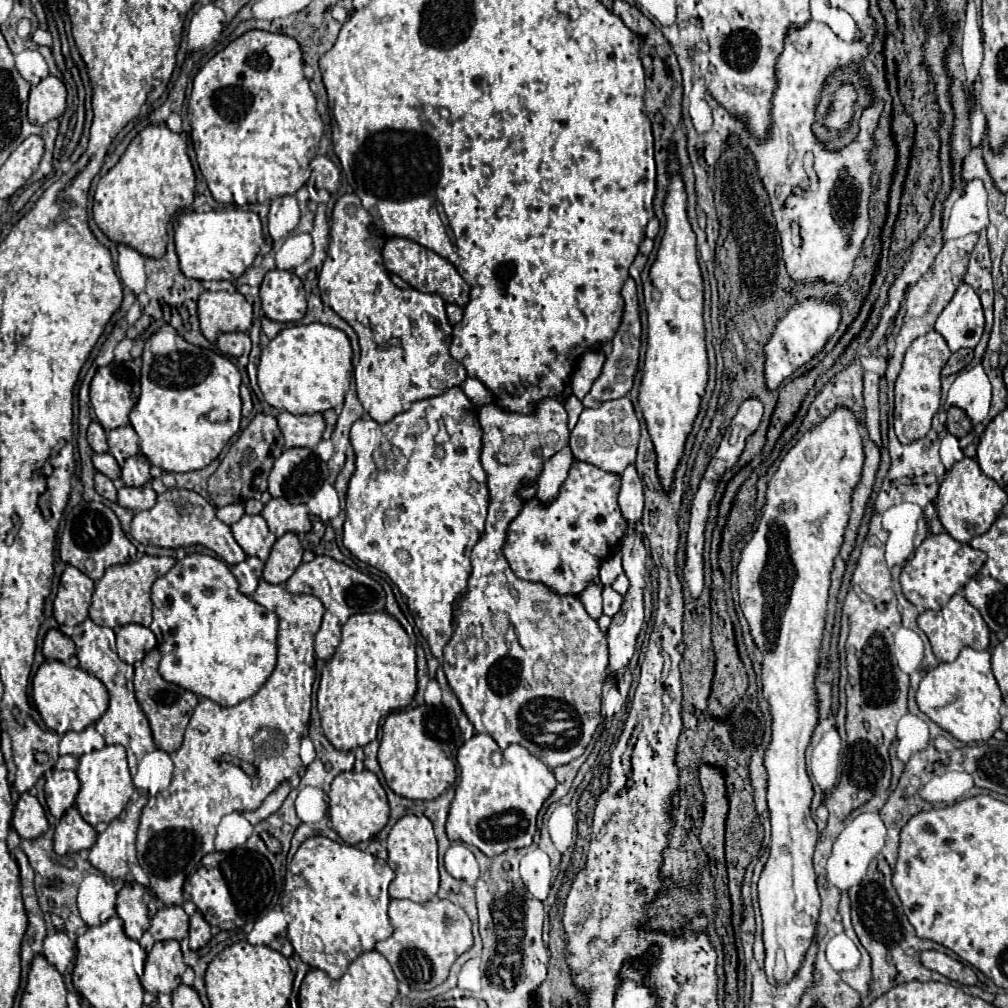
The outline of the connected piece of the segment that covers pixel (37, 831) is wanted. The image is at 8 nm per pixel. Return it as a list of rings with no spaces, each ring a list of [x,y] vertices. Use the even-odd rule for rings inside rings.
[[[22,793],[14,807],[12,825],[22,839],[36,839],[42,833],[46,833],[48,819],[46,819],[46,813],[44,813],[40,801],[36,797],[32,797],[30,793]]]

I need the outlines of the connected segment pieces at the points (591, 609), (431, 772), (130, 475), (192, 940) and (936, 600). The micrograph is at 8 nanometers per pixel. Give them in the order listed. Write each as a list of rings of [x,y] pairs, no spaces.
[[[588,585],[578,597],[584,603],[588,615],[598,621],[602,615],[602,585]]]
[[[418,705],[390,713],[382,725],[382,741],[378,763],[386,777],[386,785],[406,799],[436,799],[456,781],[452,747],[460,739],[456,715],[450,709],[430,709]]]
[[[142,453],[126,459],[126,463],[122,467],[122,479],[130,487],[142,487],[142,485],[150,483],[152,481],[150,461]]]
[[[194,913],[189,920],[189,944],[194,951],[204,947],[208,941],[210,941],[212,933],[210,933],[210,925],[206,923],[206,919],[202,917],[202,913]]]
[[[948,533],[928,535],[902,567],[900,573],[902,593],[916,607],[940,611],[950,601],[952,595],[964,589],[964,585],[970,581],[970,577],[978,573],[984,561],[986,561],[986,553],[970,547],[968,543],[958,543]]]

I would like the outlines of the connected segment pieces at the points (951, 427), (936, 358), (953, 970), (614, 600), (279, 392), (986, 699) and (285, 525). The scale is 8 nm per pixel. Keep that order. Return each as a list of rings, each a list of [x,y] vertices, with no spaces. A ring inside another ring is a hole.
[[[950,407],[948,409],[948,421],[946,421],[946,429],[950,435],[954,437],[964,437],[972,431],[972,421],[966,417],[966,413],[962,413],[962,409],[958,407]]]
[[[930,331],[912,341],[904,355],[904,365],[896,381],[896,401],[894,401],[894,429],[900,443],[912,443],[922,439],[932,425],[932,417],[940,407],[940,371],[950,359],[950,349],[946,339],[938,331]]]
[[[924,951],[922,953],[922,963],[932,969],[942,973],[948,979],[954,979],[962,985],[976,985],[976,973],[972,971],[972,967],[968,963],[962,963],[946,953],[940,951]]]
[[[604,587],[604,615],[614,617],[620,611],[622,595],[618,595],[612,587]]]
[[[310,323],[282,329],[264,349],[258,363],[258,385],[264,401],[292,415],[324,413],[344,403],[353,375],[348,335],[332,325]]]
[[[966,647],[960,651],[956,661],[940,663],[930,669],[920,681],[916,703],[928,719],[932,719],[958,741],[974,743],[990,739],[1002,721],[1002,693],[990,669],[990,653]]]
[[[270,499],[264,505],[262,517],[266,519],[270,531],[276,537],[282,537],[284,533],[308,533],[312,529],[308,519],[308,507],[306,505],[292,505],[286,499]]]

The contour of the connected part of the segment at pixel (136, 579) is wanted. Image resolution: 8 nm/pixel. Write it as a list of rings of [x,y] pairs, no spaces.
[[[144,555],[142,559],[134,563],[124,563],[124,565],[112,565],[106,569],[104,577],[96,581],[96,589],[92,595],[92,605],[90,605],[90,619],[96,625],[104,627],[118,627],[118,625],[128,625],[128,623],[138,623],[150,627],[152,623],[152,601],[150,601],[150,587],[152,583],[160,577],[160,573],[166,573],[174,567],[172,557],[150,557]]]

